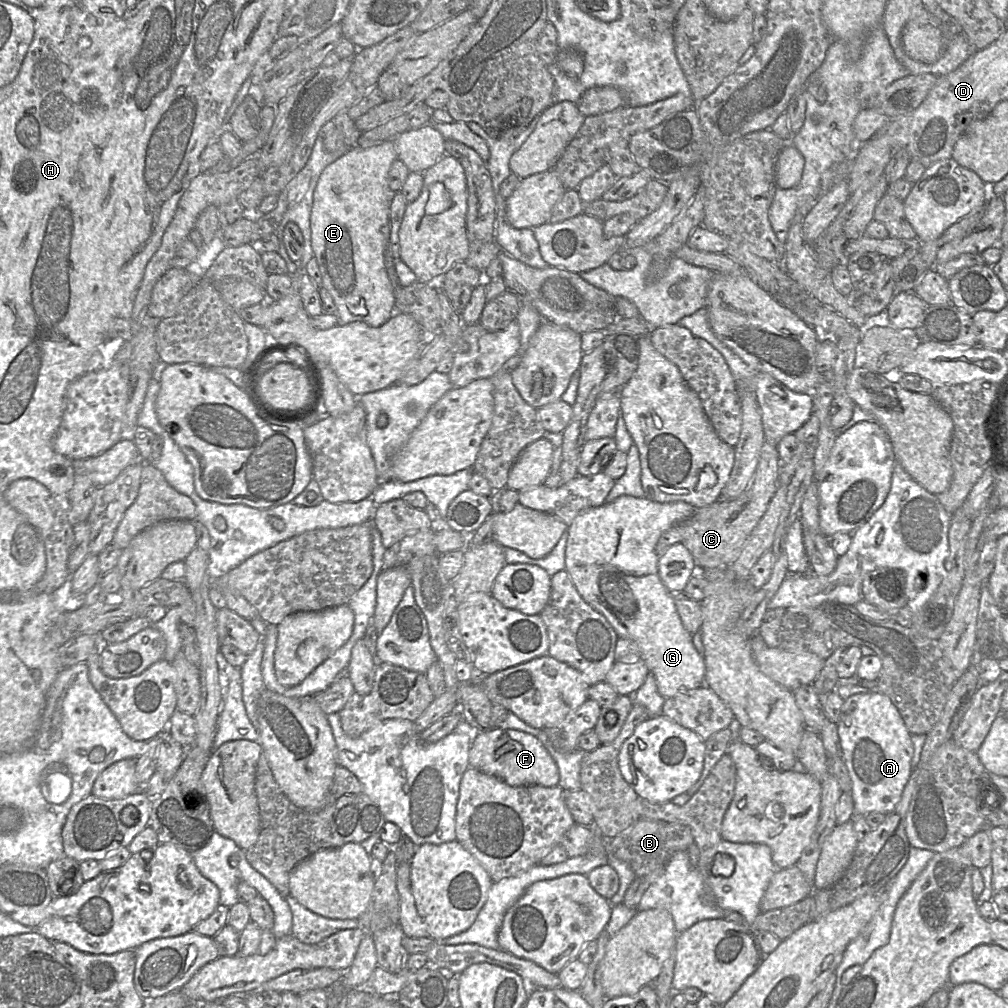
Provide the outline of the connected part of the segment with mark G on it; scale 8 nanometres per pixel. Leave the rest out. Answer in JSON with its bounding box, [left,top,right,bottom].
[565,496,705,699]

